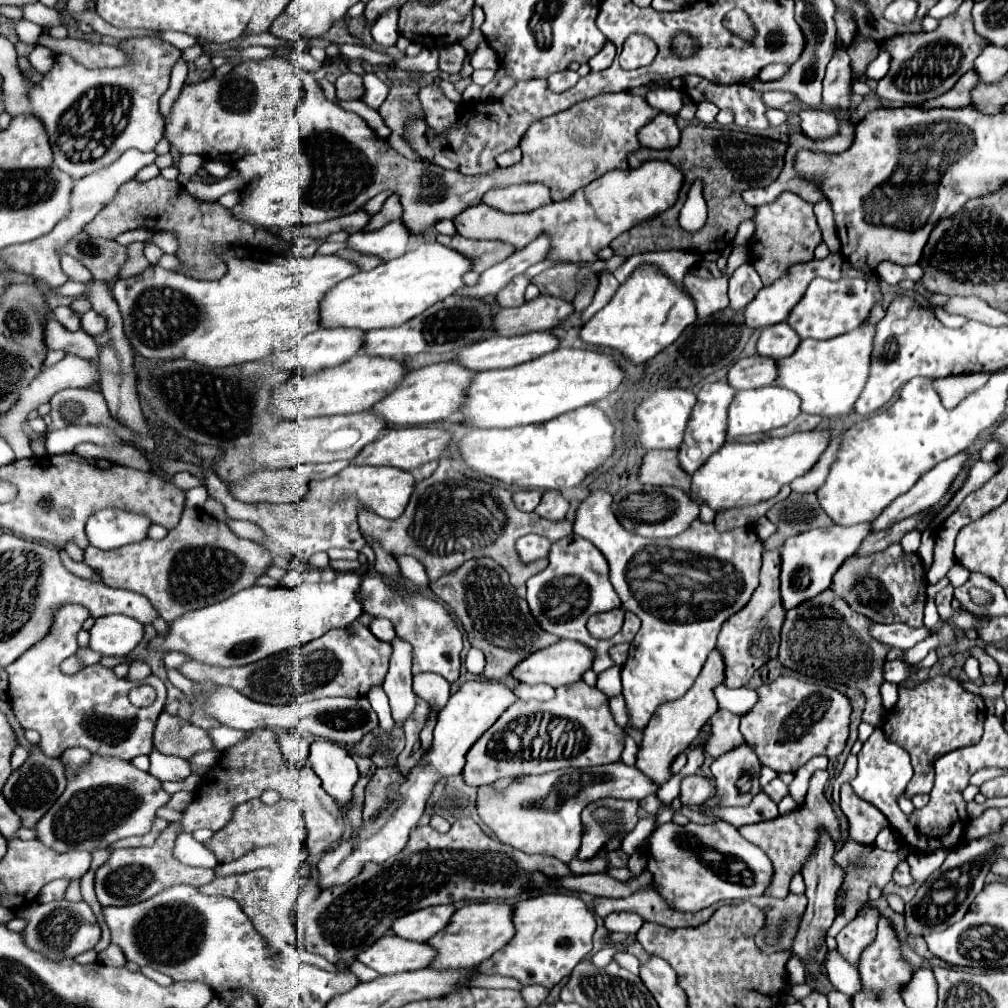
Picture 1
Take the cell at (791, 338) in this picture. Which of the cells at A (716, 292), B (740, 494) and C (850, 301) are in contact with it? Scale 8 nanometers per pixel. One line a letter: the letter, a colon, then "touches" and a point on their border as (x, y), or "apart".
A: apart
B: apart
C: touches (793, 330)

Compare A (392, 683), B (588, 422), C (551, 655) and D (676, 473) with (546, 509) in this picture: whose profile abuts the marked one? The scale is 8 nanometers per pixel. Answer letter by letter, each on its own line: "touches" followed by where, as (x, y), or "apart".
A: apart
B: touches (553, 489)
C: apart
D: apart

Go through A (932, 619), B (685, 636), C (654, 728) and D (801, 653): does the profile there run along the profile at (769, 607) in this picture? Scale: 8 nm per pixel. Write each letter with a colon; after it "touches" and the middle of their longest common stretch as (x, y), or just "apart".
A: apart
B: touches (745, 603)
C: touches (723, 662)
D: touches (780, 634)

